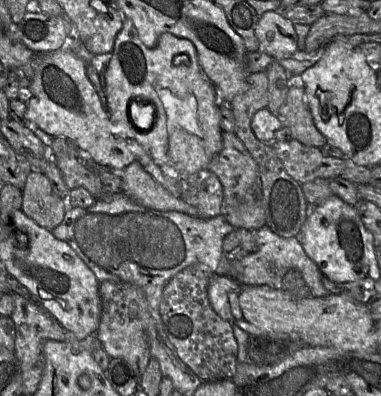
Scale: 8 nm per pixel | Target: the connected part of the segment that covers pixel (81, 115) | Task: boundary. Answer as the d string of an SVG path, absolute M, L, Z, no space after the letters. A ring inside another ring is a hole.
M58 50L52 53L36 54L30 61L35 62L35 74L32 78L31 98L26 103L27 109L24 115L24 123L32 123L53 137L64 136L74 141L89 161L98 165L108 167L113 171L121 172L132 162L138 161L144 170L149 173L159 184L161 184L172 195L180 197L180 184L178 181L165 175L151 156L137 141L118 132L114 127L109 114L104 107L98 92L89 80L86 71L87 63L76 56L70 50Z

